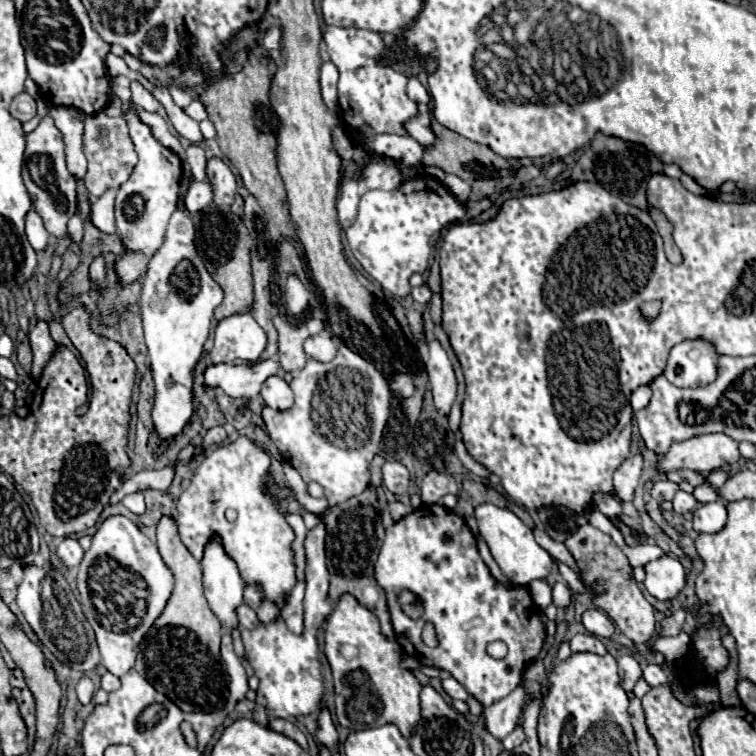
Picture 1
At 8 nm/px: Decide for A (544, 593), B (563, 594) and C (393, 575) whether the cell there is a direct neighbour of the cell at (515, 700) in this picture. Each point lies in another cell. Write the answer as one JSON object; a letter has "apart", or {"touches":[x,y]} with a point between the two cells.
{"A":"apart","B":"apart","C":{"touches":[503,697]}}

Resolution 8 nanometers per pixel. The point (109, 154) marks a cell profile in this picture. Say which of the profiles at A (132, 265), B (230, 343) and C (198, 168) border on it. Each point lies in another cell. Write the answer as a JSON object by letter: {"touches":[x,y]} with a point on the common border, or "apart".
{"A":{"touches":[133,146]},"B":"apart","C":"apart"}

